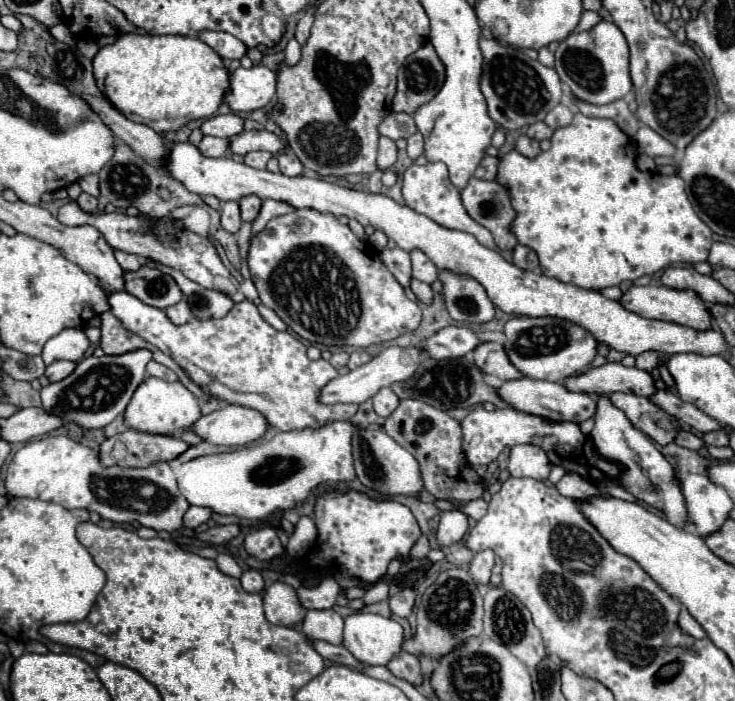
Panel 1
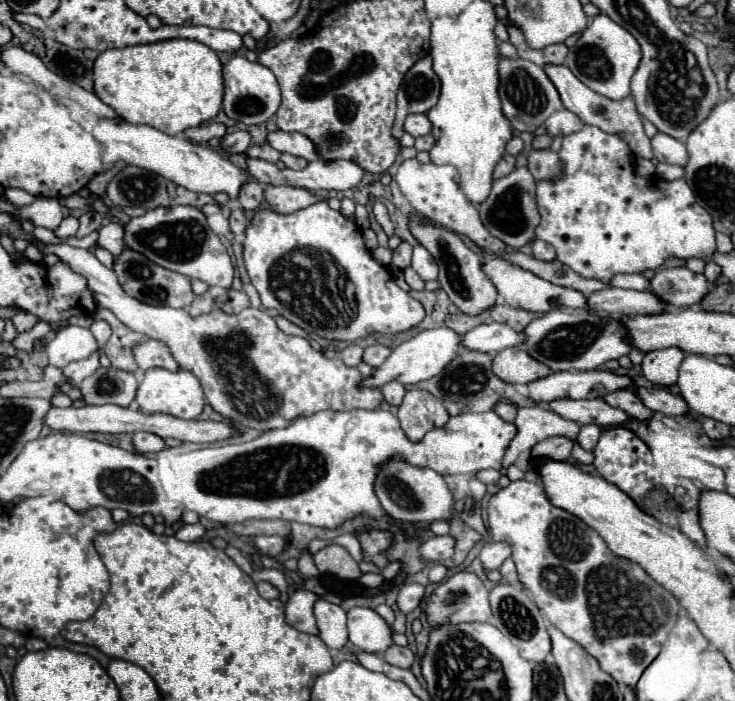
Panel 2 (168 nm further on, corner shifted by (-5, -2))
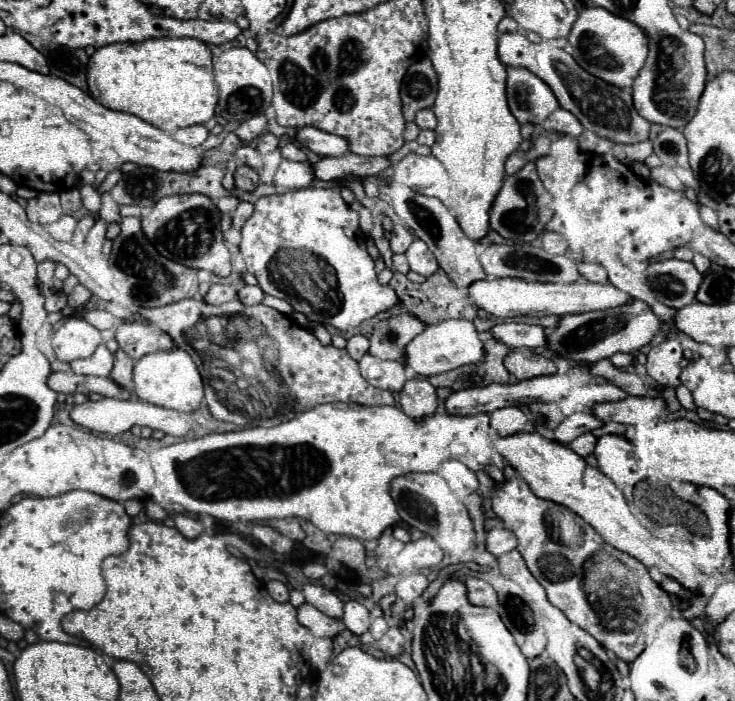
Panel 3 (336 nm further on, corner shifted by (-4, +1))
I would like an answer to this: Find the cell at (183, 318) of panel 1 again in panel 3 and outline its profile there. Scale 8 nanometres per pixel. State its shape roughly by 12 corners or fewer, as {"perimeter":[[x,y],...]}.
{"perimeter":[[212,285],[206,305],[220,305],[236,297],[232,285]]}

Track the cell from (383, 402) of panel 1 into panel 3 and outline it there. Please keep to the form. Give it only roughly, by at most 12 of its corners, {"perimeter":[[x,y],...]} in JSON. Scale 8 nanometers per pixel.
{"perimeter":[[366,353],[362,377],[394,393],[406,383],[402,361],[382,361]]}

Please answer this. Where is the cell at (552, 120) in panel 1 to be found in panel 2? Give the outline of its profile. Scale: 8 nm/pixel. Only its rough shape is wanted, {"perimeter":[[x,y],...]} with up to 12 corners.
{"perimeter":[[563,108],[549,116],[549,136],[569,136],[581,130],[583,122]]}

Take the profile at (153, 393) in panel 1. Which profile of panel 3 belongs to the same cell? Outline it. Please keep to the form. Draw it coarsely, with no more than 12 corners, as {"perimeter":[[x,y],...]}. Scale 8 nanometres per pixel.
{"perimeter":[[182,349],[134,367],[138,399],[184,413],[204,399],[202,377]]}

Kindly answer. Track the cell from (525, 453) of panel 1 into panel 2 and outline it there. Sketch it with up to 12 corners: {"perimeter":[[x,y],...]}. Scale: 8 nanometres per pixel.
{"perimeter":[[553,436],[533,448],[533,456],[569,460],[573,440]]}

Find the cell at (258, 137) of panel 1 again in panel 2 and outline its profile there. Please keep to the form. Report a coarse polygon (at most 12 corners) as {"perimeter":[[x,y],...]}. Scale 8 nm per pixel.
{"perimeter":[[271,132],[267,142],[305,160],[317,160],[315,144],[301,132]]}

